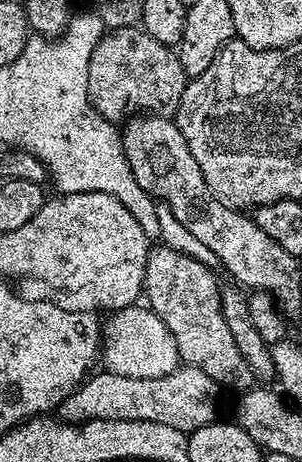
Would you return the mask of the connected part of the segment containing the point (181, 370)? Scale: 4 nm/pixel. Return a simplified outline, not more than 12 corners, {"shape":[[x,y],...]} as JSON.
{"shape":[[194,366],[167,376],[89,377],[62,422],[151,420],[194,434],[218,417],[219,383]]}

